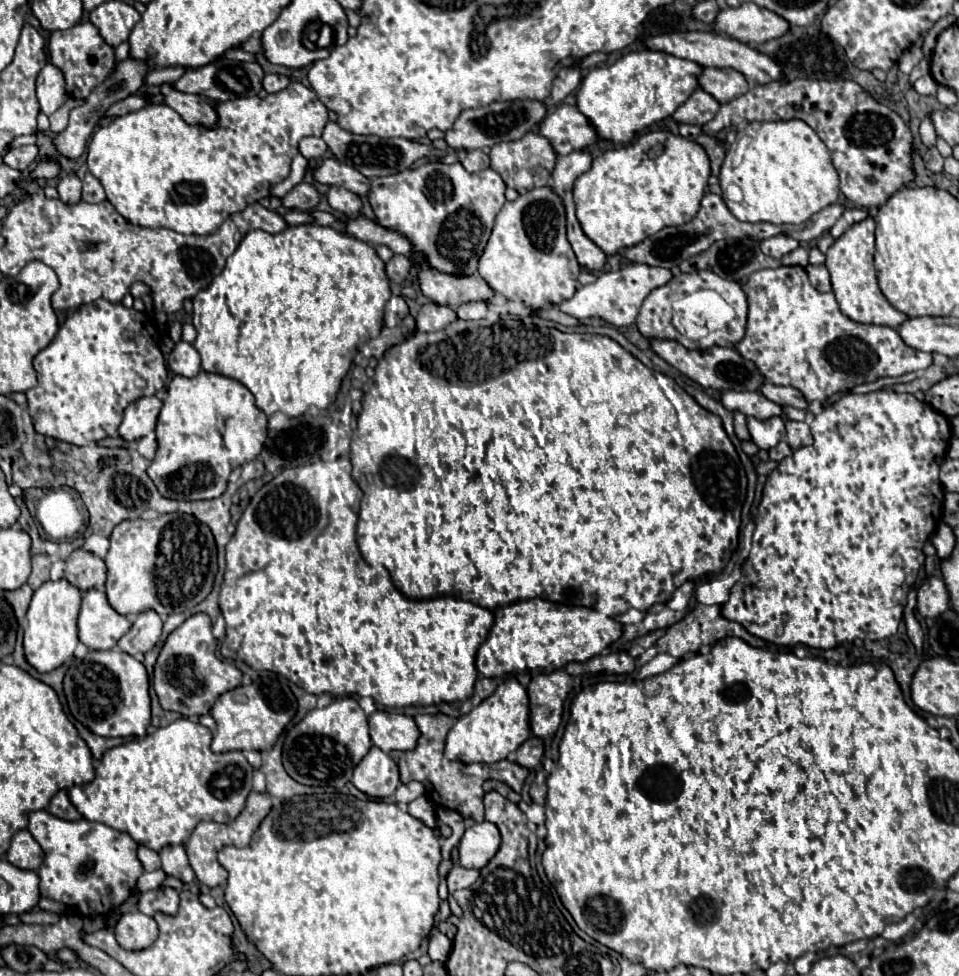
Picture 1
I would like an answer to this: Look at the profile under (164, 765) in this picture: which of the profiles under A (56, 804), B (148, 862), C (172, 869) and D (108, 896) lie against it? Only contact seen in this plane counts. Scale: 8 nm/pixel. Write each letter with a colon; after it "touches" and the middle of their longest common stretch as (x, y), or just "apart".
A: touches (73, 804)
B: touches (149, 848)
C: touches (169, 845)
D: touches (113, 829)

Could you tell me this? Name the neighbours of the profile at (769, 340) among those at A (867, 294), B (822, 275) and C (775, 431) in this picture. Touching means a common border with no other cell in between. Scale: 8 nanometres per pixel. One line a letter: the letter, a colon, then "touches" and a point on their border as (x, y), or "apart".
A: touches (854, 319)
B: touches (813, 285)
C: apart

